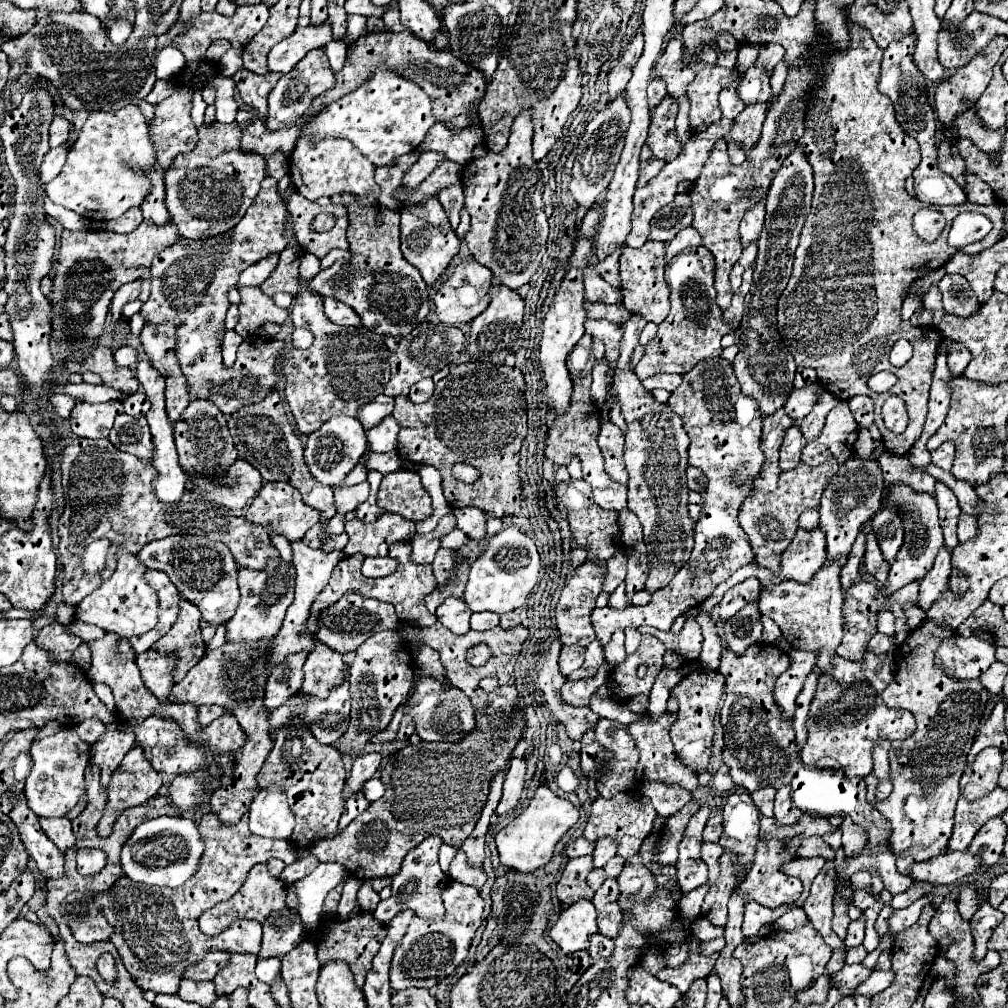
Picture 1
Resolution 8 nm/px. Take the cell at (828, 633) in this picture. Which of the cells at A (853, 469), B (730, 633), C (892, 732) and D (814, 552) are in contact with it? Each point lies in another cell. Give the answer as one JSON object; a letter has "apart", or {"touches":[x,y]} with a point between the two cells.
{"A":{"touches":[834,563]},"B":{"touches":[758,609]},"C":{"touches":[831,665]},"D":{"touches":[795,580]}}

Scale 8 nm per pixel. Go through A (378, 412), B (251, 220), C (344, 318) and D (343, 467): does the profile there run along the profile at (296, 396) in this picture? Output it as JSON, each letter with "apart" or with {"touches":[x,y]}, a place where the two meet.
{"A":{"touches":[368,402]},"B":{"touches":[280,359]},"C":{"touches":[334,322]},"D":{"touches":[329,419]}}

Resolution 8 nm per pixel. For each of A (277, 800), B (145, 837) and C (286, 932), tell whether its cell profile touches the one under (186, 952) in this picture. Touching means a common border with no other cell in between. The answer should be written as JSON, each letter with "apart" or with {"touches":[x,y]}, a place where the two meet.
{"A":{"touches":[260,834]},"B":{"touches":[187,881]},"C":{"touches":[262,939]}}

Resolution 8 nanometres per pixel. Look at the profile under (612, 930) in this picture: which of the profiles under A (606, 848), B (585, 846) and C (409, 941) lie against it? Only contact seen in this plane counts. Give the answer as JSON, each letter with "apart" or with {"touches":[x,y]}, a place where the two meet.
{"A":"apart","B":"apart","C":"apart"}

